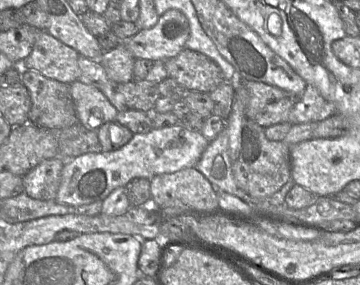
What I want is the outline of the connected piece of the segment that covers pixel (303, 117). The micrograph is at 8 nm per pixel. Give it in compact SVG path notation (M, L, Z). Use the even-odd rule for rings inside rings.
M307 85L304 93L293 106L288 122L292 125L320 122L335 113L335 105L324 99L317 88L312 85Z

